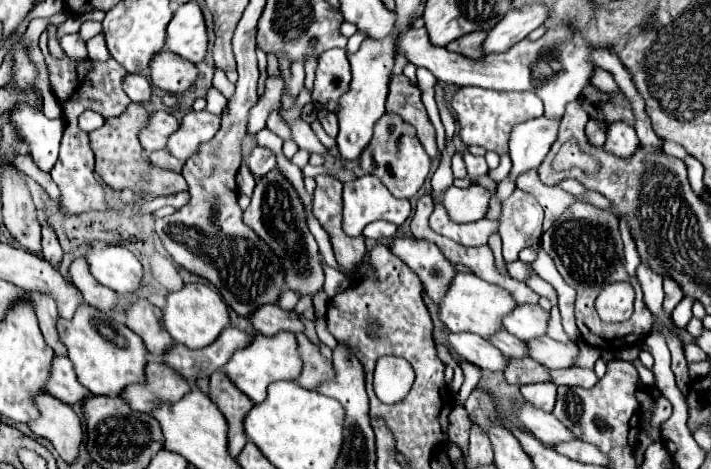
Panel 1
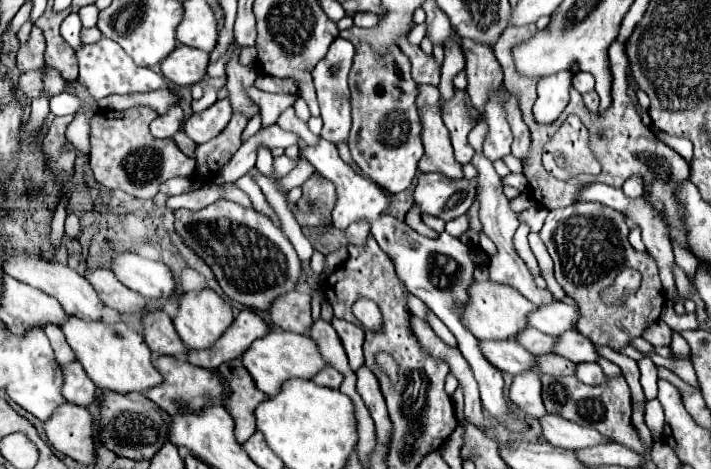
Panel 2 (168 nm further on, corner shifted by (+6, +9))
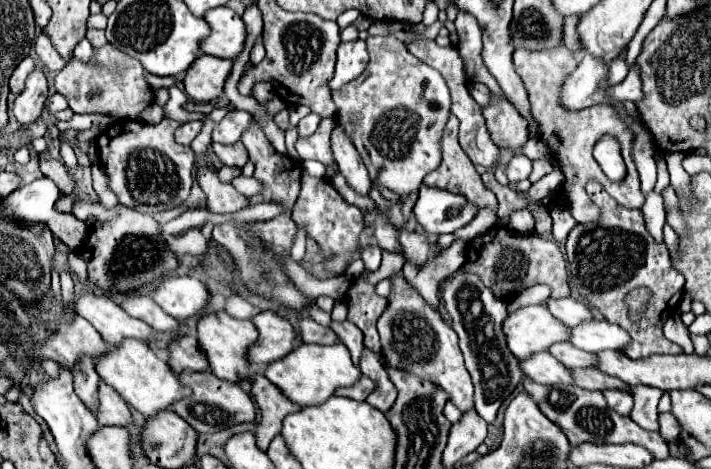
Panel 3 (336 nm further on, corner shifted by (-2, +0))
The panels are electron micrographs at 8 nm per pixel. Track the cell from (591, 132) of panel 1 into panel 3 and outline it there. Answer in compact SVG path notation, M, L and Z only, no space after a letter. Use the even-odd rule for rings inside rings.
M633 64L633 68L627 74L627 78L621 84L617 84L617 86L613 86L609 90L609 98L611 100L637 102L641 96L643 96L643 92L641 92L641 74L639 74L639 66Z

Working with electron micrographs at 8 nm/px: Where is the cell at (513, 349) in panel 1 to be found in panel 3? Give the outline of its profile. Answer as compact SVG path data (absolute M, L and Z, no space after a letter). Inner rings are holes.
M559 342L553 344L549 348L549 352L561 360L563 364L567 364L567 368L595 368L597 366L597 354L591 352L583 352L579 348L575 348L571 342Z

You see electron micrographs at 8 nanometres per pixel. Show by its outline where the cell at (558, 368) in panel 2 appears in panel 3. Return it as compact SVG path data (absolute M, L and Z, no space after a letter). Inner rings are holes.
M575 368L571 370L575 384L579 388L585 390L623 390L623 392L631 392L631 388L627 384L623 384L619 378L607 376L603 372L599 372L597 368Z

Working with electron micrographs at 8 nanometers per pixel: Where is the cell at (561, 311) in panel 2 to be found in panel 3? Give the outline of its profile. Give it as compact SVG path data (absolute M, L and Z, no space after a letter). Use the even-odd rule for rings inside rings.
M593 320L573 328L571 342L587 352L603 350L625 350L631 344L631 336L607 320Z

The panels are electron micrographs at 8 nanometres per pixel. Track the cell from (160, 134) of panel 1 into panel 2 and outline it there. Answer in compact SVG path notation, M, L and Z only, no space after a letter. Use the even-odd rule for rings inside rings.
M173 105L173 107L169 107L169 111L165 115L159 115L151 123L149 131L155 139L165 139L165 137L171 137L173 133L177 133L181 129L181 123L183 123L183 111L179 105Z

